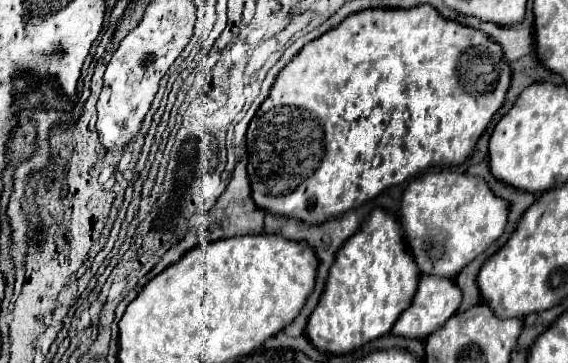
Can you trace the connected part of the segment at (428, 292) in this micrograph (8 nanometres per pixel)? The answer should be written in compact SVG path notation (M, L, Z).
M420 277L418 291L414 295L412 305L398 317L398 321L392 327L392 335L402 335L402 337L414 337L414 339L426 339L432 335L436 329L440 329L458 309L462 301L460 287L446 277Z

